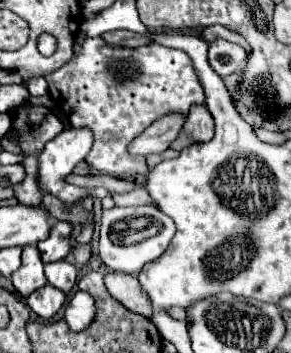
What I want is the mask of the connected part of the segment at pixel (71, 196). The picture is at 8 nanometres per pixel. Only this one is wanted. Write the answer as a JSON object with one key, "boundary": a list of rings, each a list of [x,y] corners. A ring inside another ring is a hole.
{"boundary":[[[69,128],[69,130],[63,130],[57,138],[53,138],[51,142],[45,144],[43,152],[39,154],[39,190],[43,194],[51,194],[51,196],[57,196],[61,198],[65,204],[73,204],[77,200],[81,200],[86,196],[91,196],[93,198],[103,199],[110,193],[101,187],[95,187],[90,189],[85,189],[77,186],[71,186],[65,182],[65,178],[73,172],[75,164],[85,160],[85,156],[89,154],[91,150],[91,144],[93,144],[93,134],[87,130],[87,128]]]}

